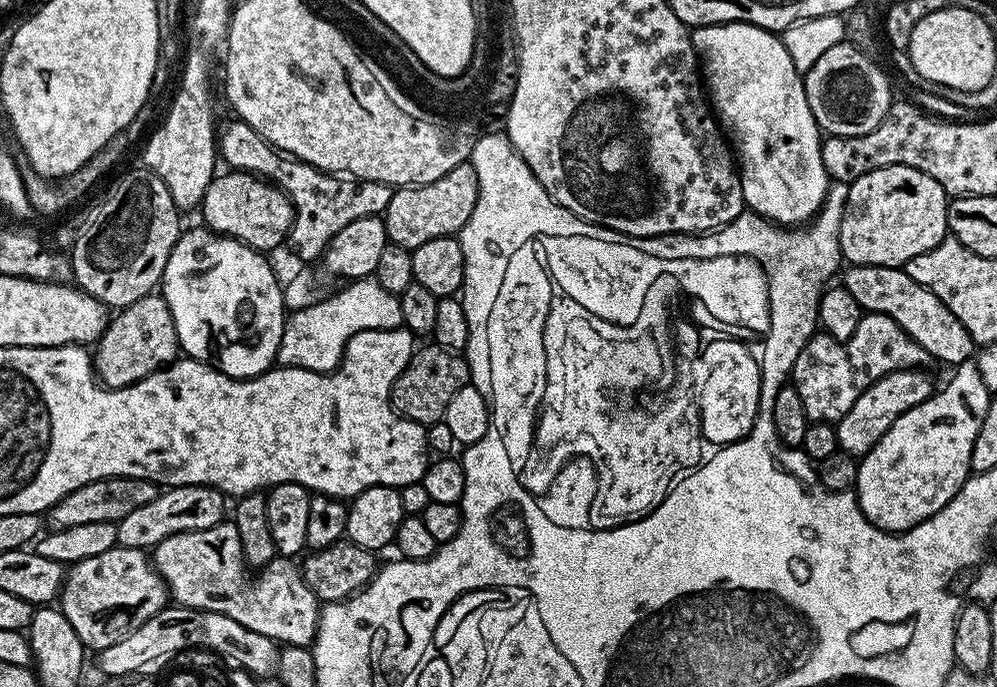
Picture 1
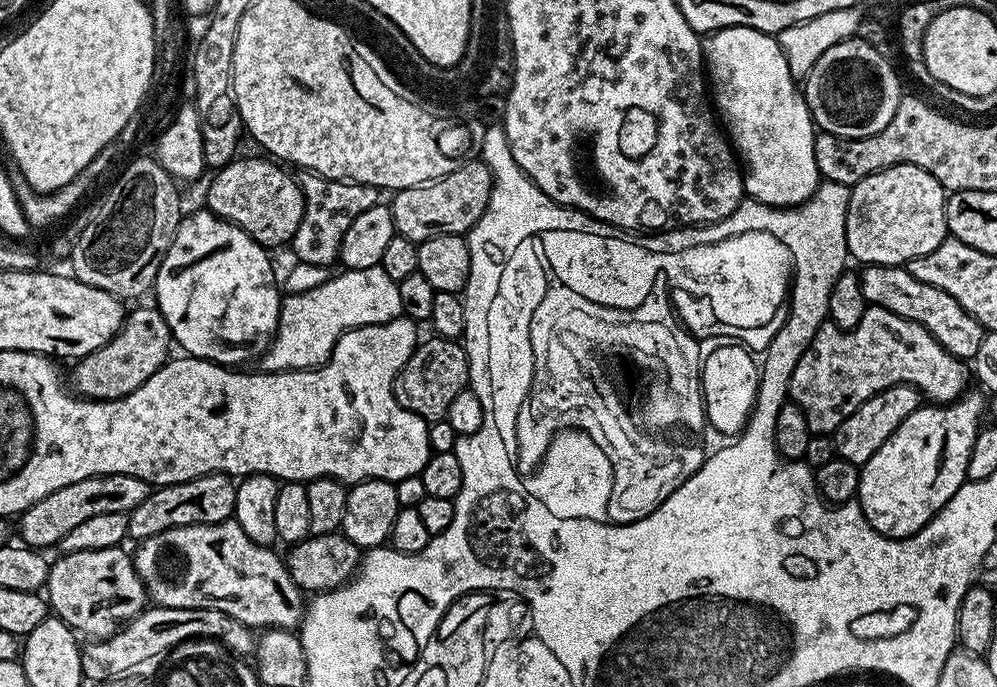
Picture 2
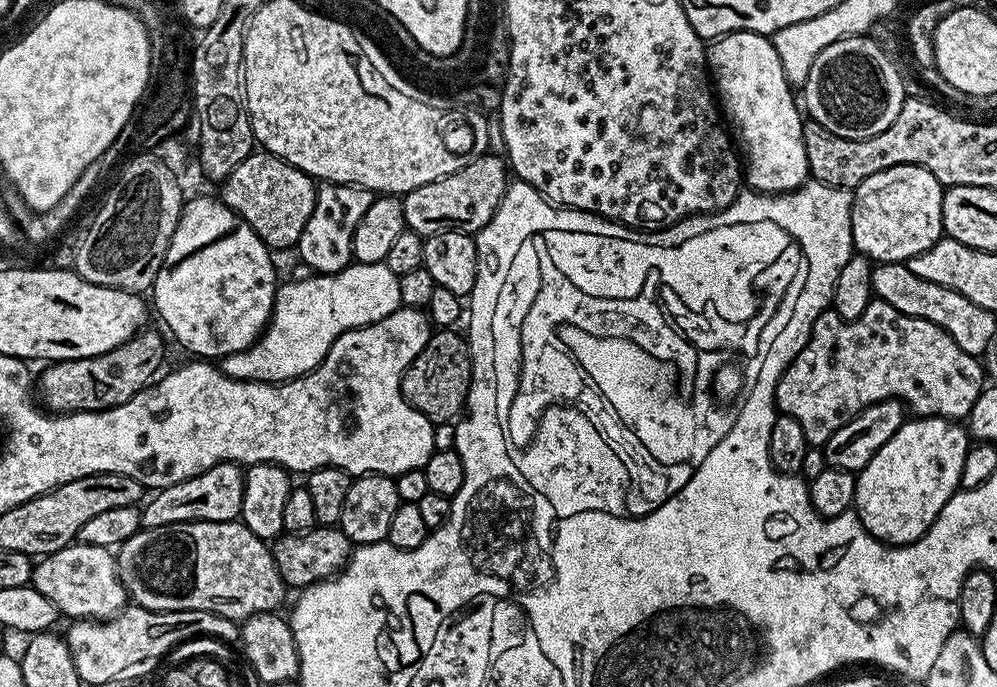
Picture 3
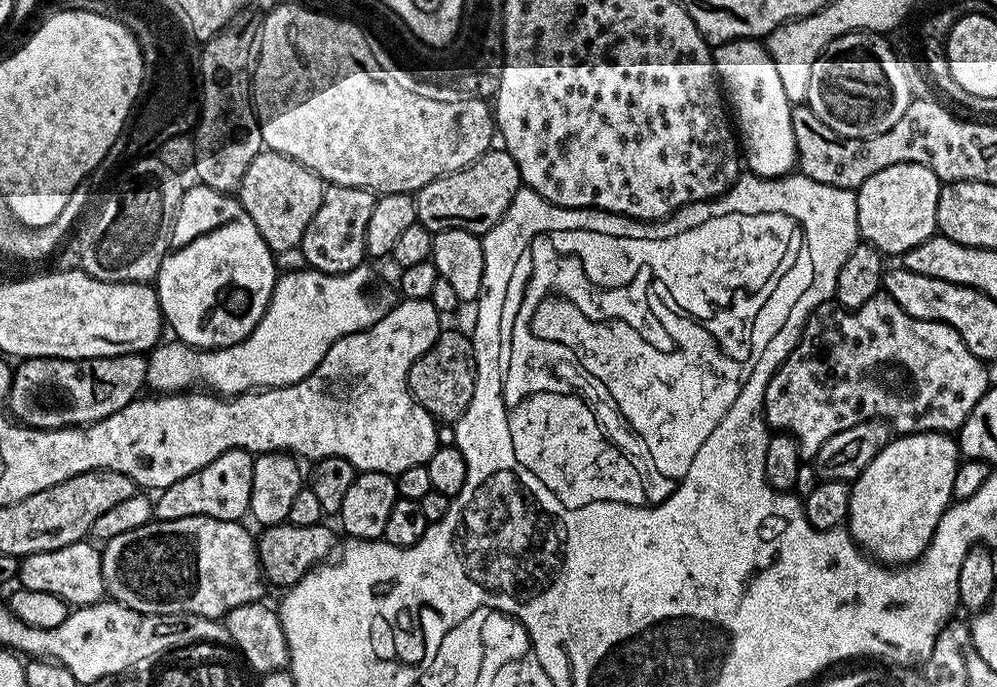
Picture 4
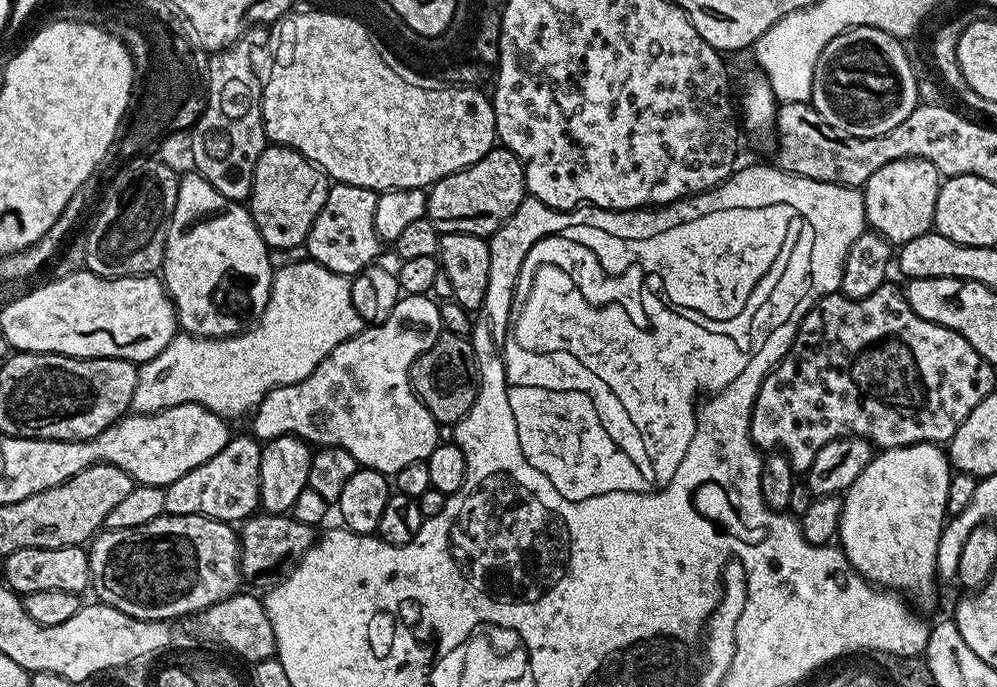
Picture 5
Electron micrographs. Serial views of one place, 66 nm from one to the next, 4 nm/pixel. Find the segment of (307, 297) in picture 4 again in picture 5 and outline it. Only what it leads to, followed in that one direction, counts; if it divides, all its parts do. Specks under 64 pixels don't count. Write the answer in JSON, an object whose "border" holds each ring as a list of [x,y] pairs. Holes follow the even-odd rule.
{"border":[[[303,258],[297,264],[284,264],[275,269],[272,289],[266,302],[266,310],[255,324],[235,336],[189,336],[177,334],[154,358],[139,365],[134,386],[131,411],[136,414],[160,412],[163,408],[179,404],[200,404],[219,416],[247,417],[262,402],[270,390],[281,388],[294,382],[302,382],[342,342],[357,336],[366,320],[360,317],[356,304],[352,301],[349,277],[326,270],[311,258]]]}

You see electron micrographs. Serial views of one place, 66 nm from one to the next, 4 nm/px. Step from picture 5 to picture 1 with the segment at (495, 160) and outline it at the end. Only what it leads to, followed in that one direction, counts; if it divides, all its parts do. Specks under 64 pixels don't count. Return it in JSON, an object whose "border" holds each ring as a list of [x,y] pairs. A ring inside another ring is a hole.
{"border":[[[470,162],[454,166],[454,170],[442,174],[438,182],[397,187],[382,213],[389,244],[411,250],[422,246],[422,242],[430,242],[430,238],[456,236],[462,226],[466,226],[470,214],[474,214],[479,197],[478,174]]]}

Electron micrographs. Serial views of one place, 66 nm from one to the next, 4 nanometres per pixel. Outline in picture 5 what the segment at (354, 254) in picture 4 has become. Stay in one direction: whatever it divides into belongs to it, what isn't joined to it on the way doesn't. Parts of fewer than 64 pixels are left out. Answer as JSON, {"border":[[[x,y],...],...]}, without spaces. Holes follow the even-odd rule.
{"border":[[[333,183],[326,194],[326,202],[320,213],[314,218],[312,229],[308,231],[306,241],[307,255],[321,264],[326,270],[337,272],[339,276],[349,278],[359,277],[365,270],[377,263],[376,255],[380,252],[382,241],[374,230],[374,206],[376,205],[377,193],[371,188],[354,186],[353,184]]]}

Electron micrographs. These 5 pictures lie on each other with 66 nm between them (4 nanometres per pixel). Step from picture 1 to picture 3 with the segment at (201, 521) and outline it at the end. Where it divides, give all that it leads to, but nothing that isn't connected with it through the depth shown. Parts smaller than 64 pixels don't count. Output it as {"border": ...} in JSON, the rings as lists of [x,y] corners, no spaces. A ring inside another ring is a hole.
{"border":[[[215,464],[210,470],[194,478],[153,491],[143,505],[140,523],[144,528],[154,528],[174,523],[190,523],[193,520],[216,523],[235,520],[242,510],[244,474],[245,469],[239,464]]]}

